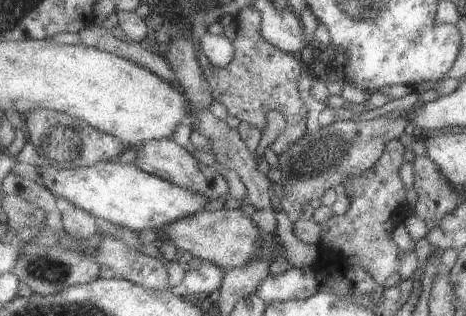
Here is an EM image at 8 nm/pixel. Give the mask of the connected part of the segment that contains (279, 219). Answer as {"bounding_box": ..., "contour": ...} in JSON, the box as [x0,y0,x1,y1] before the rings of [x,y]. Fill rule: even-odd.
{"bounding_box":[273,210,323,267],"contour":[[[273,210],[273,218],[275,219],[275,233],[279,239],[281,248],[284,248],[285,258],[292,266],[302,267],[311,262],[316,263],[318,253],[323,246],[318,246],[320,240],[316,243],[303,243],[292,234],[292,224],[287,215],[282,211]]]}

